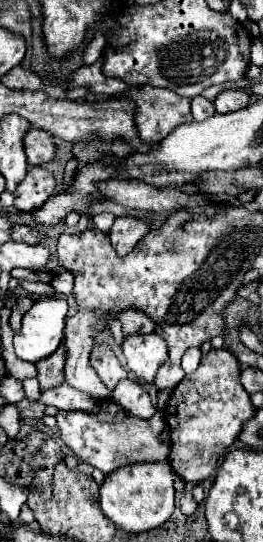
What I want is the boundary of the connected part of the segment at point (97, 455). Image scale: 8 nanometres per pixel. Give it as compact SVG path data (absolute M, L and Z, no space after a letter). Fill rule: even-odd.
M99 399L103 409L97 415L85 415L85 411L59 411L57 429L61 441L75 453L75 457L101 469L105 475L111 471L129 465L129 463L145 463L145 461L167 461L169 449L159 441L159 433L165 429L165 413L157 411L151 419L139 419L129 415L121 405L113 403L113 399Z

